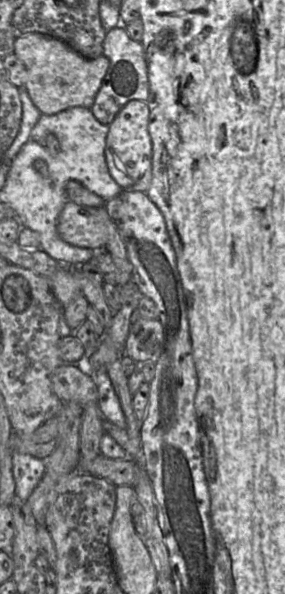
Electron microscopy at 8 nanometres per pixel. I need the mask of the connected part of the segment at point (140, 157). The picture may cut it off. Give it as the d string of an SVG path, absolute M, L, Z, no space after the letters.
M131 100L108 125L105 160L112 178L123 190L146 192L152 177L152 144L148 132L149 104Z

